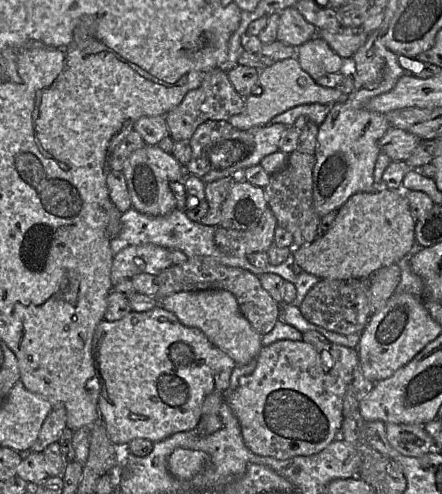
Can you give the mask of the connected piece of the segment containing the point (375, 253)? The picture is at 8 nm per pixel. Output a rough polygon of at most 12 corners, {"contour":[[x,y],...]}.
{"contour":[[402,190],[352,195],[294,247],[320,279],[368,278],[415,243]]}

